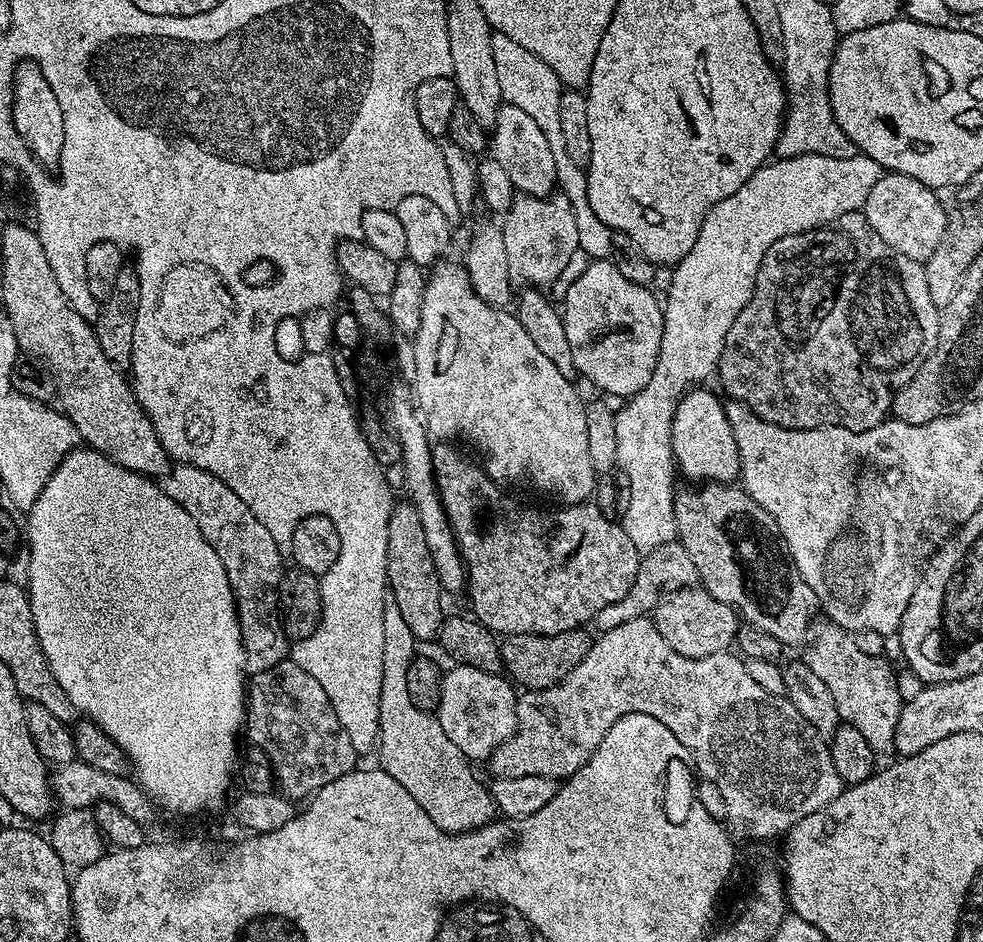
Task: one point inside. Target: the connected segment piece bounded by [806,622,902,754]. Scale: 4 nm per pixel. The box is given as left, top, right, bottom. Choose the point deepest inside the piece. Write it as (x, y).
(862, 697)

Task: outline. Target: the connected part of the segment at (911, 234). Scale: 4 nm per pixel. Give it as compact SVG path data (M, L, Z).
M885 171L878 182L874 182L870 194L866 194L862 211L874 234L878 234L878 238L882 238L890 250L898 250L898 254L906 254L906 258L923 262L934 254L938 241L942 239L942 230L946 230L948 212L936 196L939 195L918 182L918 178Z

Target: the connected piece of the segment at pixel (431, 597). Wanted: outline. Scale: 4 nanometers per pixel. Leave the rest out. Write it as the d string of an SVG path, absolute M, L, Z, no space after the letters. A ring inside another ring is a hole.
M411 502L403 503L393 503L390 514L388 591L394 594L394 602L398 602L398 611L406 621L406 626L410 626L410 634L414 634L416 641L435 641L446 619L446 593L440 584L438 570L430 554L430 546L426 542L426 530L422 530L422 517L418 515L418 510Z

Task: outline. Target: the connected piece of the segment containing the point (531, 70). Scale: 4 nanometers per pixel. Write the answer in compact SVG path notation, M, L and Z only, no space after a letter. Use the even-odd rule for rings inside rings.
M493 32L492 45L494 46L494 66L498 69L498 86L502 86L504 100L514 106L522 106L530 118L534 118L535 124L540 127L542 134L546 134L546 142L550 142L550 150L554 153L554 162L557 169L566 170L572 168L570 158L566 158L566 141L562 135L562 122L558 115L560 105L560 93L562 85L558 74L538 58L538 54L530 54L518 42L506 38L506 34Z

